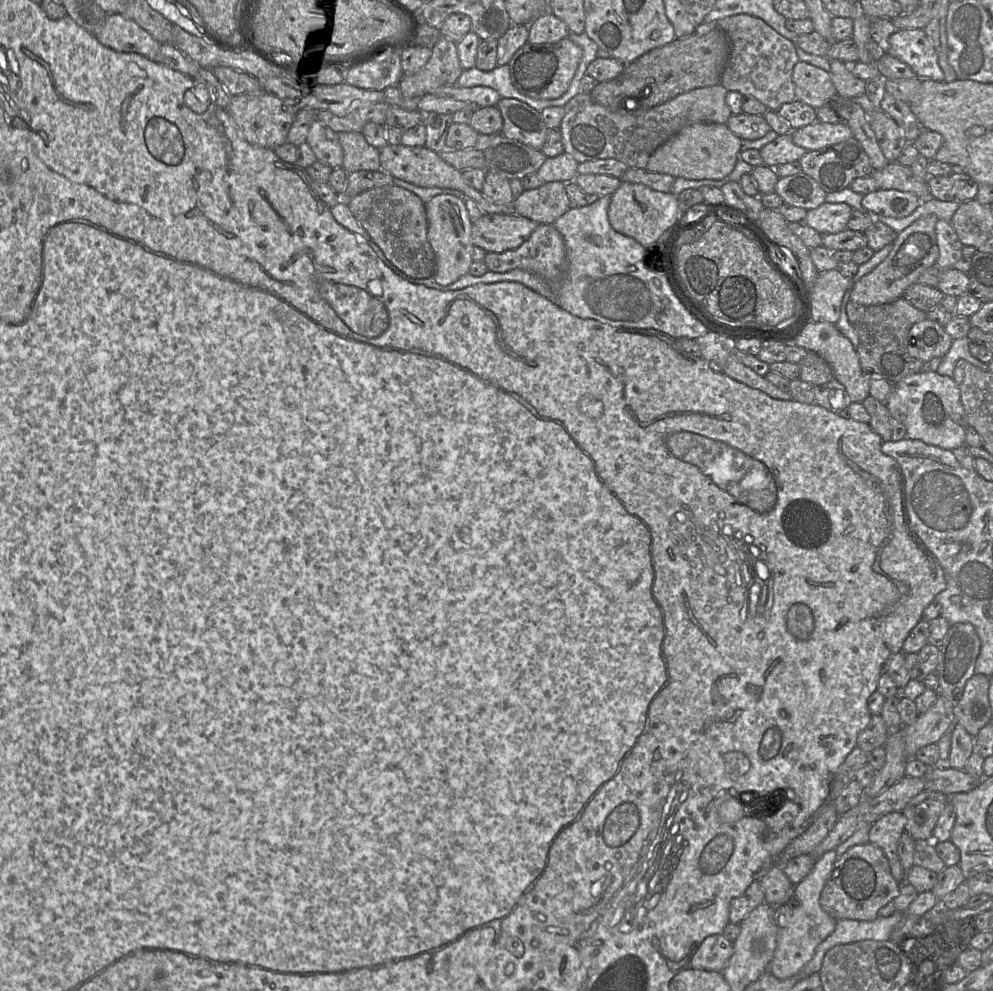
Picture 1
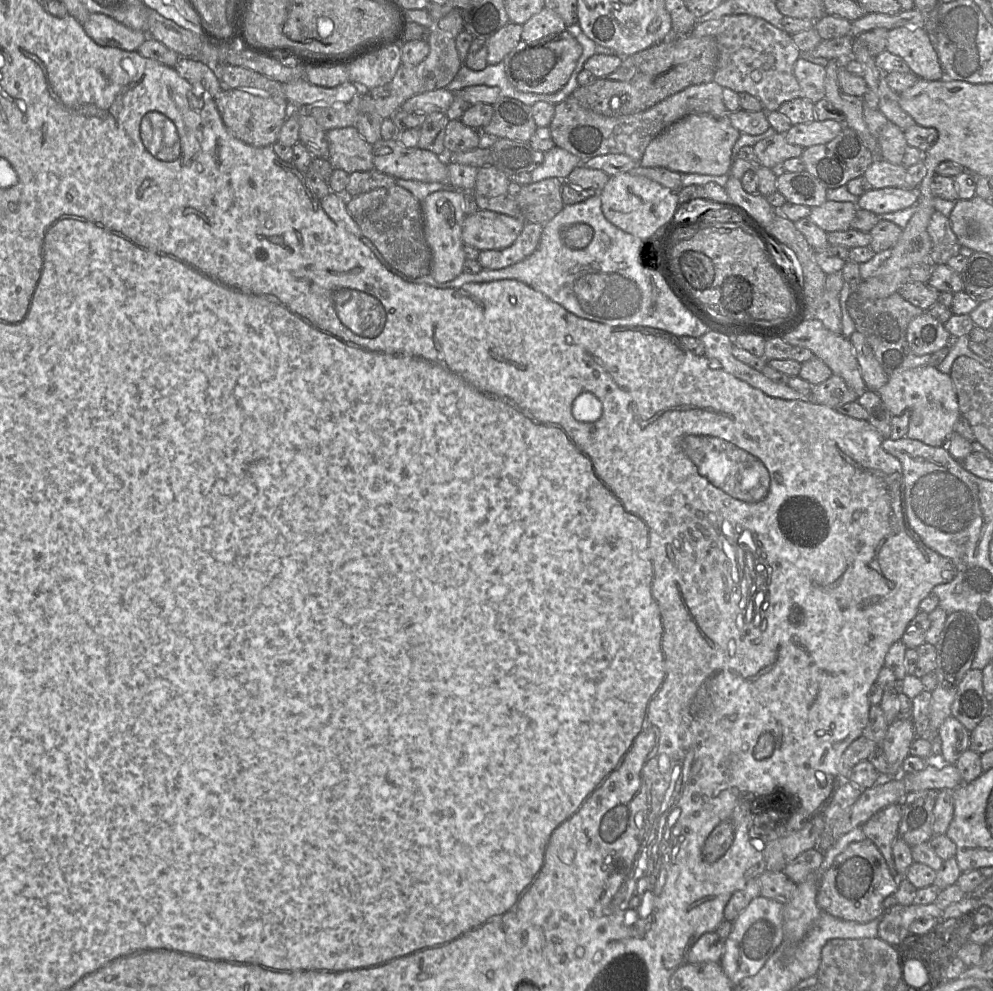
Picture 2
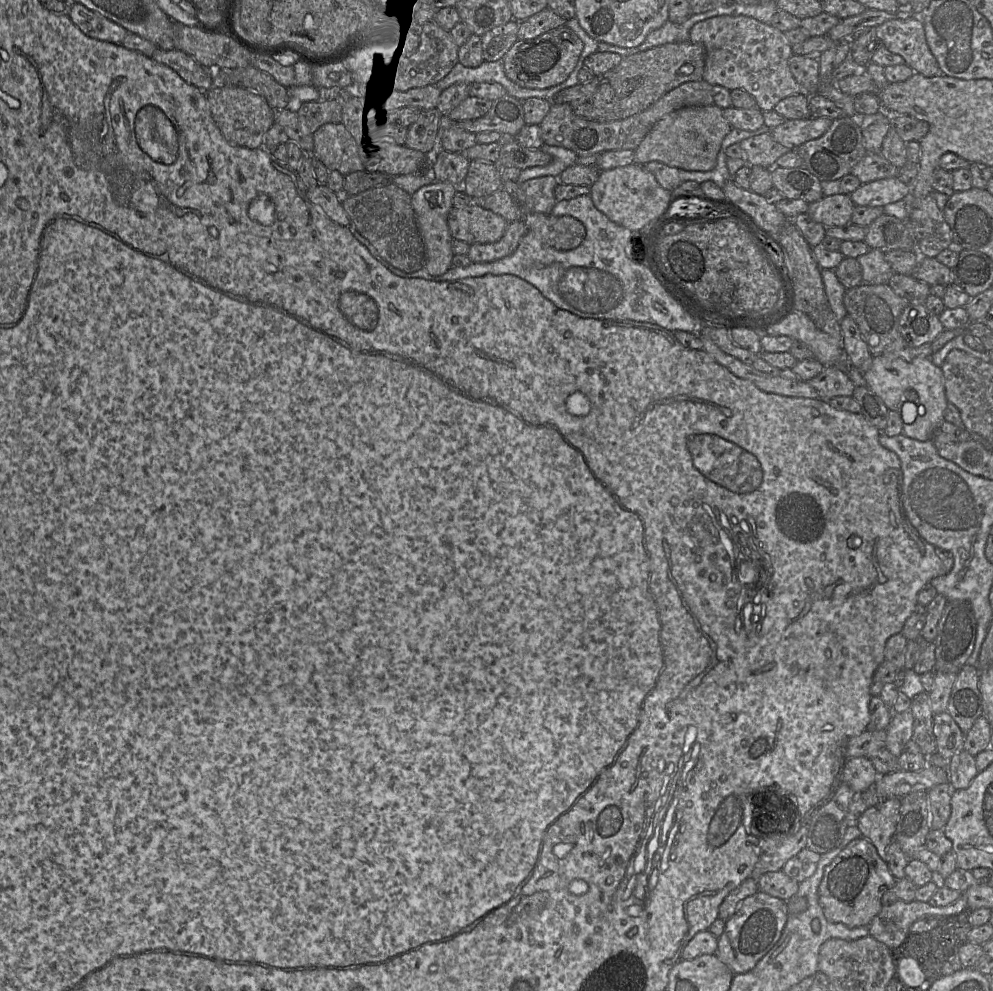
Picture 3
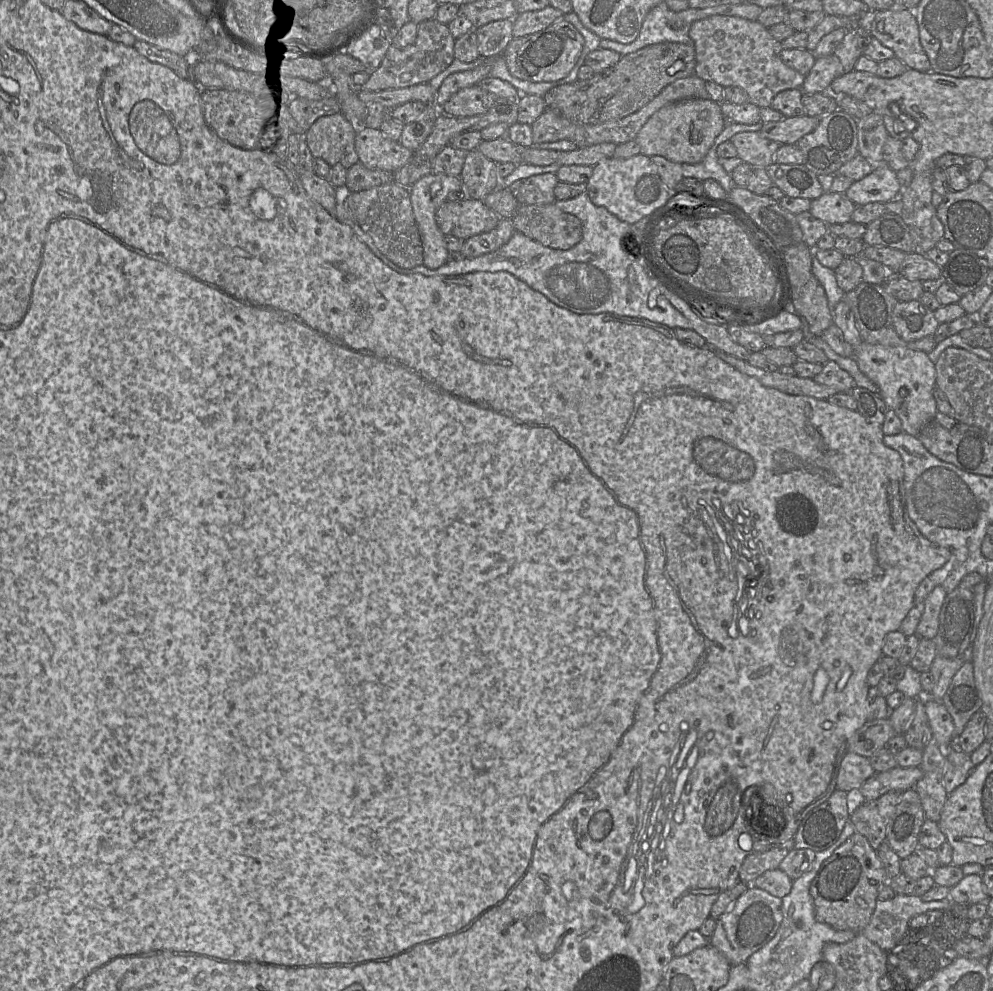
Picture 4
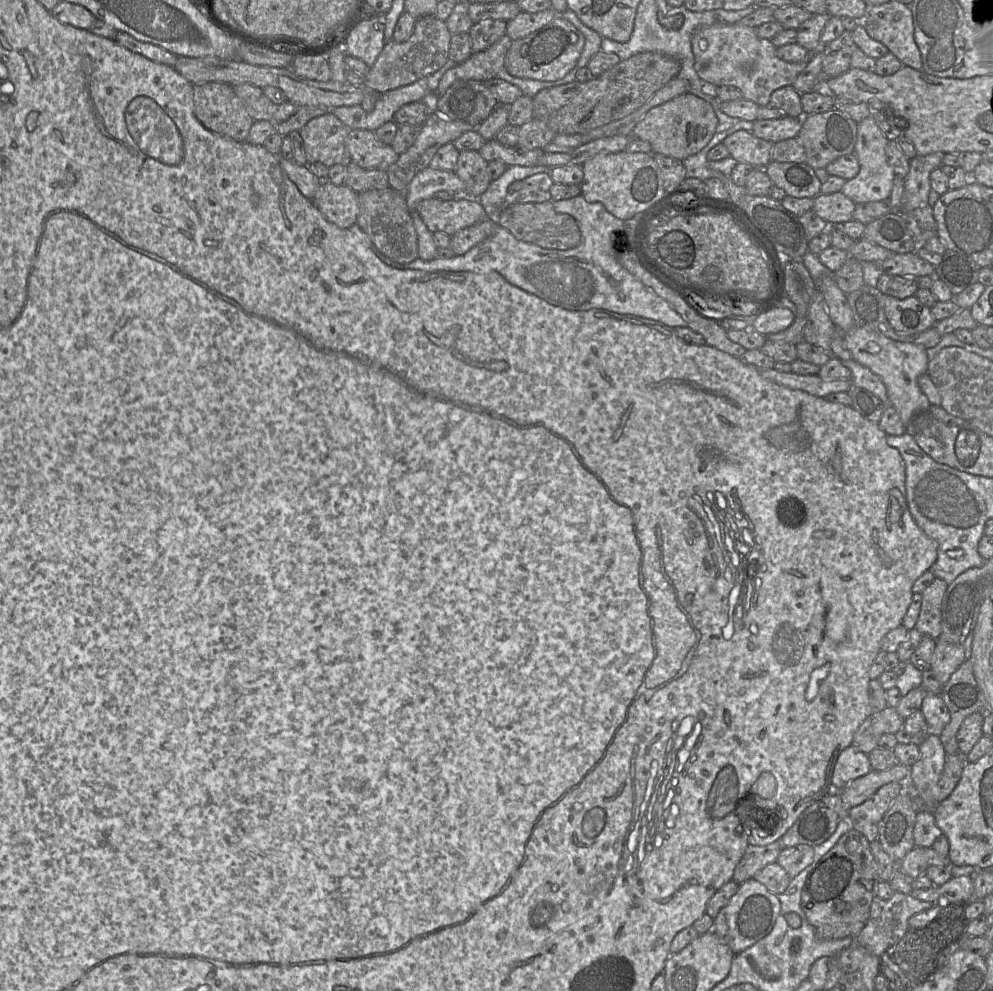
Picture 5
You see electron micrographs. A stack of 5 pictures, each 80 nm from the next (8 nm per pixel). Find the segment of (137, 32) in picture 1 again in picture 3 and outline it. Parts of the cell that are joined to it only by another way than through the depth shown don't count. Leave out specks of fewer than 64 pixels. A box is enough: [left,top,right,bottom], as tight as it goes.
[66,3,128,44]

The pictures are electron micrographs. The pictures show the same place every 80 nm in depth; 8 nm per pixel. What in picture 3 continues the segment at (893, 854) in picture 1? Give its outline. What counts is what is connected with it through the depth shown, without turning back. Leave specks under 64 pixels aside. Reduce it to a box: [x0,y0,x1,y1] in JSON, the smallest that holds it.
[855,797,900,862]

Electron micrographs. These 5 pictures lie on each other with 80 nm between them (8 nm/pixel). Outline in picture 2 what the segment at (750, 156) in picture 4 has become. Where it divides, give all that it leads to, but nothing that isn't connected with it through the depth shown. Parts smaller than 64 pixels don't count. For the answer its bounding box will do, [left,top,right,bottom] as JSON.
[753,133,803,171]

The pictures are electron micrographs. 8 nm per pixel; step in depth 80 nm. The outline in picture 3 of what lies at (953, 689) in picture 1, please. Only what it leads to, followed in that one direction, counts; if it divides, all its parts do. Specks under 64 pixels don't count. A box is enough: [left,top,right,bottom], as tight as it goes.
[935,600,977,672]

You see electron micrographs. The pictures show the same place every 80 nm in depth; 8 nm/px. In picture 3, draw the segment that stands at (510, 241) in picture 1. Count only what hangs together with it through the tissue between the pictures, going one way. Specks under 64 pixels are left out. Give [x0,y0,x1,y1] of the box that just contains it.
[447,203,508,245]

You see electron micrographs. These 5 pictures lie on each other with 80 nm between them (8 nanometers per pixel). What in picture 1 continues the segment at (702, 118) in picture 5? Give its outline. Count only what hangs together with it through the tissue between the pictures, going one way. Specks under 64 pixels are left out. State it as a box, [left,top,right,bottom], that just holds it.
[646,123,742,180]

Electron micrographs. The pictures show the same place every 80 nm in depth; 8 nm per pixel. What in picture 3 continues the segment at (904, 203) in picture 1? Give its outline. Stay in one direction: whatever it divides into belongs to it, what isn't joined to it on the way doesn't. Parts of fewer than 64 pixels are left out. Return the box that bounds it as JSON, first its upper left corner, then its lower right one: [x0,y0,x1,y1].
[849,177,909,206]

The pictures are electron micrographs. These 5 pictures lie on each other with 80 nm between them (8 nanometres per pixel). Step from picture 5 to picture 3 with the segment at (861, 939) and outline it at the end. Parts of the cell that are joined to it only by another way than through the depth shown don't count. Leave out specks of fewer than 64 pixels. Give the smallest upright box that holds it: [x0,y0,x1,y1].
[869,895,968,947]

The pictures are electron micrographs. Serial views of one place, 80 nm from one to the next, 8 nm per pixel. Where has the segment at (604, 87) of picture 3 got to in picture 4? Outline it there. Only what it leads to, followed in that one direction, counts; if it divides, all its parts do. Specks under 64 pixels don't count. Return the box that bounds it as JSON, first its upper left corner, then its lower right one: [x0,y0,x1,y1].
[543,42,695,123]

